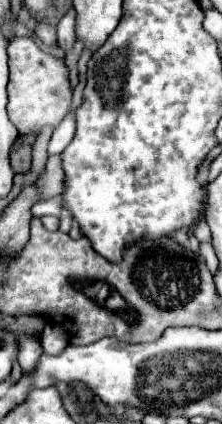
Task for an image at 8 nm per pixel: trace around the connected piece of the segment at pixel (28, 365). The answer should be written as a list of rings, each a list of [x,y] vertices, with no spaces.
[[[35,335],[19,337],[19,365],[23,369],[23,375],[31,375],[35,371],[41,353],[43,353],[43,349]]]

